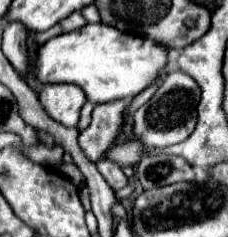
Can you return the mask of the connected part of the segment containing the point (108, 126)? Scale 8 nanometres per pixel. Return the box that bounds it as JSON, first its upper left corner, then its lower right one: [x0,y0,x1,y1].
[80,100,126,160]

